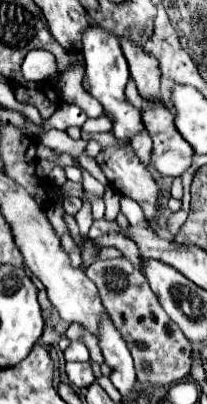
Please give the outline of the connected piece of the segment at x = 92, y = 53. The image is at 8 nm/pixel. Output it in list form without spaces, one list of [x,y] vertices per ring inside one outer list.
[[[89,24],[83,32],[81,32],[81,54],[85,58],[85,78],[83,78],[83,88],[97,98],[105,112],[109,112],[113,116],[113,130],[117,132],[115,136],[119,138],[131,138],[133,134],[137,134],[139,130],[143,130],[143,122],[141,122],[141,112],[137,112],[127,100],[125,100],[125,84],[129,80],[129,68],[127,68],[127,60],[121,52],[119,46],[119,38],[115,34],[111,34],[109,30],[103,30],[97,24]]]

